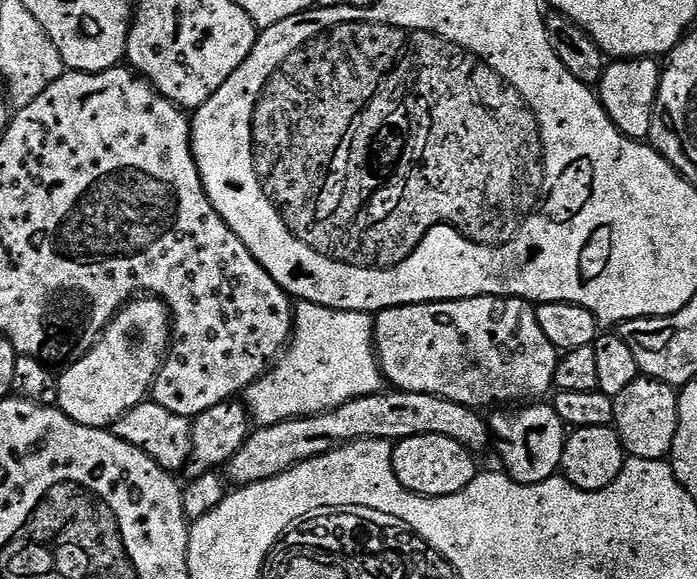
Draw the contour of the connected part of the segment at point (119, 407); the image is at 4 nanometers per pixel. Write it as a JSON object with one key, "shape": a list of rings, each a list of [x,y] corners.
{"shape":[[[136,298],[113,316],[95,346],[59,373],[61,412],[82,426],[107,429],[134,406],[145,403],[170,351],[170,313],[164,301]]]}

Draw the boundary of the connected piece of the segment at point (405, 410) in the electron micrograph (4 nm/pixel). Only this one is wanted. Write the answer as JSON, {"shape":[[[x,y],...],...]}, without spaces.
{"shape":[[[388,390],[374,396],[360,396],[316,416],[298,416],[281,424],[260,426],[246,443],[232,455],[226,465],[226,476],[233,485],[247,486],[288,472],[307,460],[332,452],[353,440],[386,440],[399,442],[411,436],[438,434],[458,442],[473,454],[490,444],[490,428],[479,411],[443,400],[430,394]]]}

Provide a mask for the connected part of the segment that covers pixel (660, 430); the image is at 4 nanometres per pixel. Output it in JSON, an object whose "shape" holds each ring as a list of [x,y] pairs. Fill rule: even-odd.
{"shape":[[[637,378],[614,397],[616,419],[614,427],[624,444],[625,453],[638,460],[663,460],[671,453],[680,421],[680,402],[673,385],[660,380]]]}

